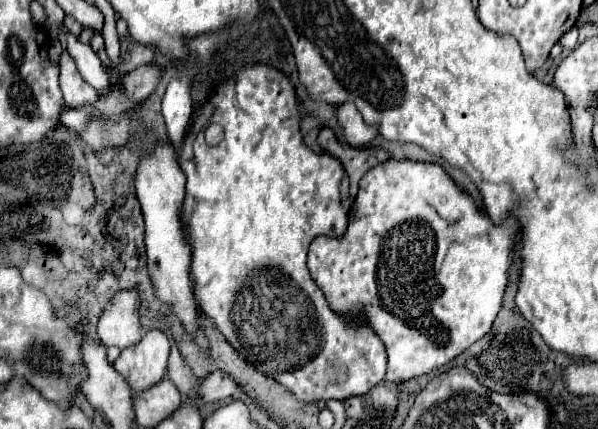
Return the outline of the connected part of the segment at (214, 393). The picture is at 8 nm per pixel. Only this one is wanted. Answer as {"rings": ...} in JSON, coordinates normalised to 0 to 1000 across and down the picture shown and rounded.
{"rings":[[[361,862],[348,872],[334,900],[334,918],[344,937],[365,937],[381,923],[391,923],[398,909],[398,890],[375,862]]]}

